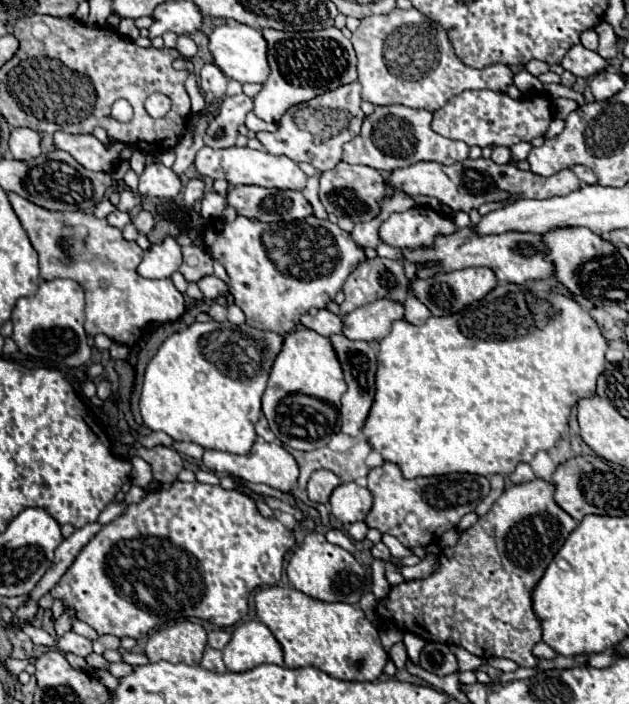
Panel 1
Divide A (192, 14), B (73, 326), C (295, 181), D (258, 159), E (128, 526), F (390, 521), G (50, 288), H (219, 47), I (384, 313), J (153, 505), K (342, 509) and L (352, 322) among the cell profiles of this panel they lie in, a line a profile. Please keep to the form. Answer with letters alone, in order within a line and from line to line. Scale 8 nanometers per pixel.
A
B G
C D
E J
F
H
I L
K

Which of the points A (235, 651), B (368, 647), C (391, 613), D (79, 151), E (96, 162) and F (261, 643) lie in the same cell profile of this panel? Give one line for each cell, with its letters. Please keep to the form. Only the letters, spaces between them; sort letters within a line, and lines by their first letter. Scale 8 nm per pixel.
A F
B
C
D E

